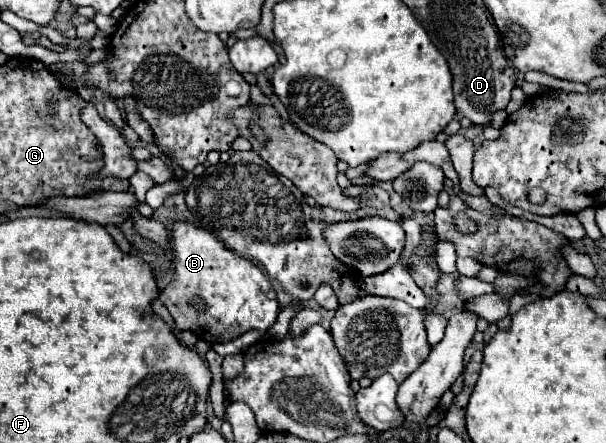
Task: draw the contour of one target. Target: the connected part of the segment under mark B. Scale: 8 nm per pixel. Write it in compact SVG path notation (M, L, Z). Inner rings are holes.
M174 223L172 229L172 253L174 253L174 281L160 293L160 301L168 307L170 315L174 317L176 331L194 331L198 339L214 345L220 341L230 341L246 331L258 329L268 331L280 313L280 305L276 301L276 291L270 283L270 279L264 275L260 267L256 267L252 261L232 253L226 249L214 235L210 235L204 229L198 229L190 223ZM200 299L206 303L206 311L198 311L192 301Z

